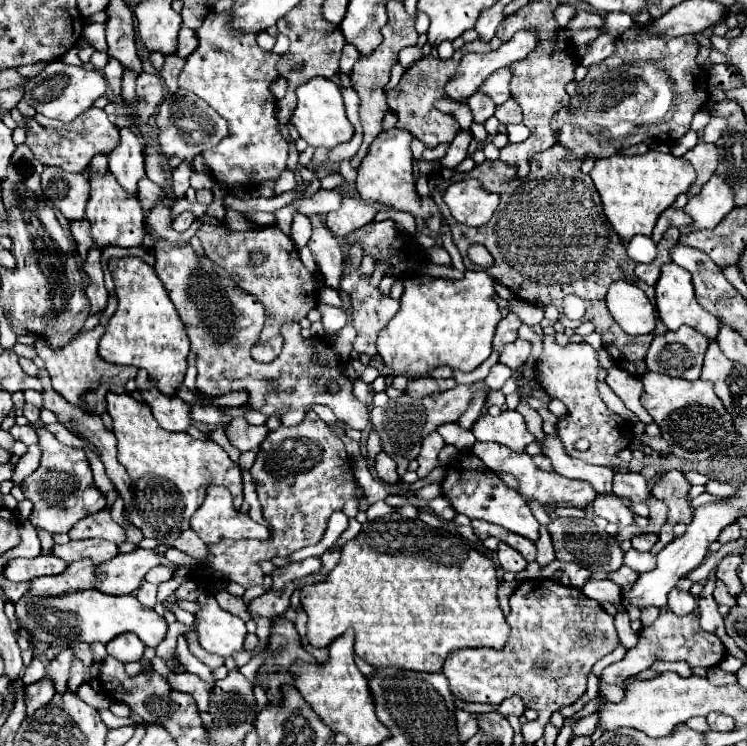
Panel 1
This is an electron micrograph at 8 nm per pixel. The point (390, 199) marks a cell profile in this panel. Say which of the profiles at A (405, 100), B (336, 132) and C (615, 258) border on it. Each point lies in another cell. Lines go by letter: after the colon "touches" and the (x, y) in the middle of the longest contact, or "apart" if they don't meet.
A: touches (405, 130)
B: apart
C: touches (436, 204)

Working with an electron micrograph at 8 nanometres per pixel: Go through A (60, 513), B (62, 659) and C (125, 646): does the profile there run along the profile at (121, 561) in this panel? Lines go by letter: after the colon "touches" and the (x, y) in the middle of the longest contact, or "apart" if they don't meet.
A: apart
B: apart
C: apart

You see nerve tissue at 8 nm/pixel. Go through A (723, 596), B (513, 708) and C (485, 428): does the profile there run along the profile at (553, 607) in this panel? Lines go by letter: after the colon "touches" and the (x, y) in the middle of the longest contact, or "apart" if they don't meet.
A: apart
B: touches (515, 695)
C: apart

